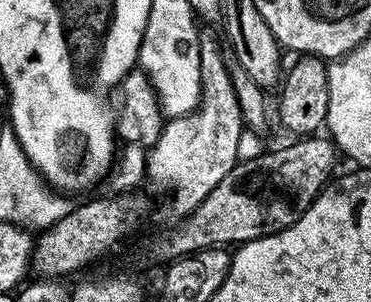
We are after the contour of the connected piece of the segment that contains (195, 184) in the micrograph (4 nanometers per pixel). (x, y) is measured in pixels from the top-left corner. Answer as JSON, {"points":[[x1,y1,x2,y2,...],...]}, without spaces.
{"points":[[199,33,198,43,200,44,200,100,198,107,190,114,185,114,179,118,171,118,165,123,160,132,160,140,149,147,146,155,146,175,145,177,162,190,174,190,170,194,170,210,174,216,185,216,190,214,232,172,232,168,240,161,238,145,242,142,242,130,244,123,240,112,240,102,236,100,236,88,232,88,232,76,228,58,222,55,222,50,218,47,218,38,214,34]]}

